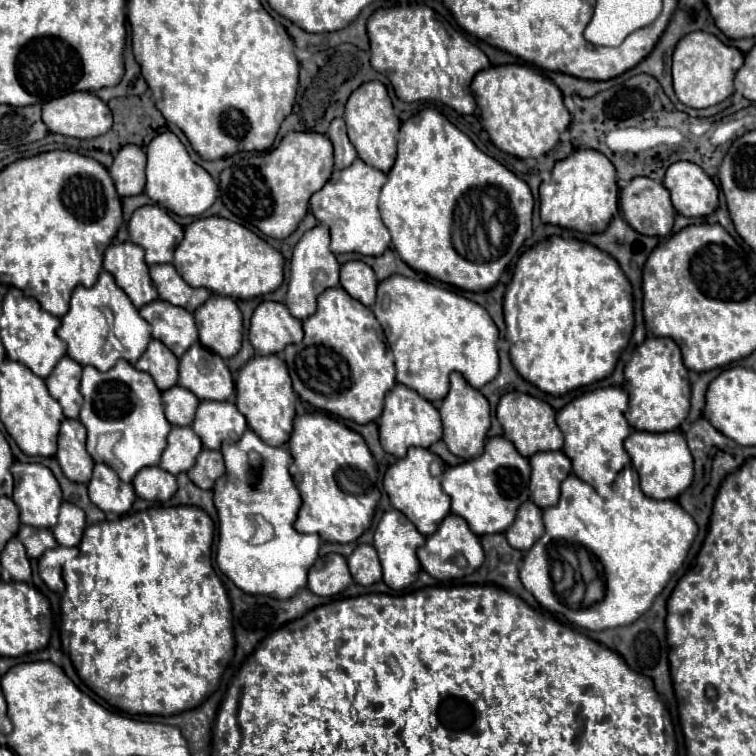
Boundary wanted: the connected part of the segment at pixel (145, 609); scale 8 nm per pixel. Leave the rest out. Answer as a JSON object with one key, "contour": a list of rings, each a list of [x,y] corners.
{"contour":[[[180,505],[180,507],[150,507],[146,511],[132,513],[130,517],[122,517],[116,523],[94,523],[86,527],[84,537],[75,546],[82,557],[82,569],[78,569],[72,577],[62,579],[62,565],[60,559],[46,553],[38,561],[39,574],[50,590],[58,593],[61,598],[62,624],[60,630],[61,647],[69,655],[80,675],[80,679],[100,697],[104,697],[110,705],[128,711],[128,713],[146,713],[146,715],[174,715],[188,709],[198,707],[210,693],[218,689],[222,671],[230,663],[234,655],[234,635],[232,635],[232,613],[230,613],[230,599],[210,565],[210,547],[212,547],[212,533],[214,523],[204,513],[204,509],[196,509],[194,505]]]}

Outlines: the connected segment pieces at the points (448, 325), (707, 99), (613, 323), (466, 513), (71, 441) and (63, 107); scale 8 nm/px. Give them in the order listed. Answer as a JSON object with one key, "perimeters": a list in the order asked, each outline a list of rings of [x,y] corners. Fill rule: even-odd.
{"perimeters":[[[[392,275],[377,286],[376,303],[372,307],[376,319],[380,321],[386,341],[396,359],[396,381],[418,391],[428,401],[440,401],[448,393],[448,375],[458,371],[464,379],[474,387],[480,389],[488,381],[492,381],[498,373],[498,327],[490,319],[488,311],[478,303],[446,289],[436,283],[424,279],[410,279],[404,275]]],[[[704,31],[688,33],[678,41],[672,55],[672,81],[674,81],[676,97],[686,107],[694,107],[694,109],[712,107],[734,93],[732,79],[742,65],[744,65],[742,51],[724,45],[716,35]]],[[[548,237],[520,255],[504,295],[504,321],[508,327],[510,359],[516,371],[538,389],[550,395],[564,395],[612,373],[634,329],[632,285],[618,263],[598,247],[578,239]]],[[[490,437],[484,453],[472,461],[446,467],[442,473],[442,489],[452,499],[452,513],[464,517],[476,535],[504,533],[516,517],[516,509],[530,497],[528,489],[530,465],[512,441],[504,437]]],[[[64,419],[60,423],[56,459],[70,481],[90,481],[94,461],[86,451],[86,429],[78,419]]],[[[90,91],[68,93],[44,103],[42,121],[52,133],[90,139],[104,135],[112,127],[112,111]]]]}

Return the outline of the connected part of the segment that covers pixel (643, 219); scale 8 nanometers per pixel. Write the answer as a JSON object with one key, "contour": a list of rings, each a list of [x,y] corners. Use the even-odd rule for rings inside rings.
{"contour":[[[634,177],[620,193],[624,219],[642,235],[664,237],[674,225],[674,207],[662,183],[650,177]]]}

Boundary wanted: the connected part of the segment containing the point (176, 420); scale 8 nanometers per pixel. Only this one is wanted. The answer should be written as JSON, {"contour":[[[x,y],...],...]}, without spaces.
{"contour":[[[174,385],[162,391],[162,401],[164,401],[164,413],[172,425],[180,425],[180,427],[192,425],[196,407],[200,403],[192,391],[180,385]]]}

